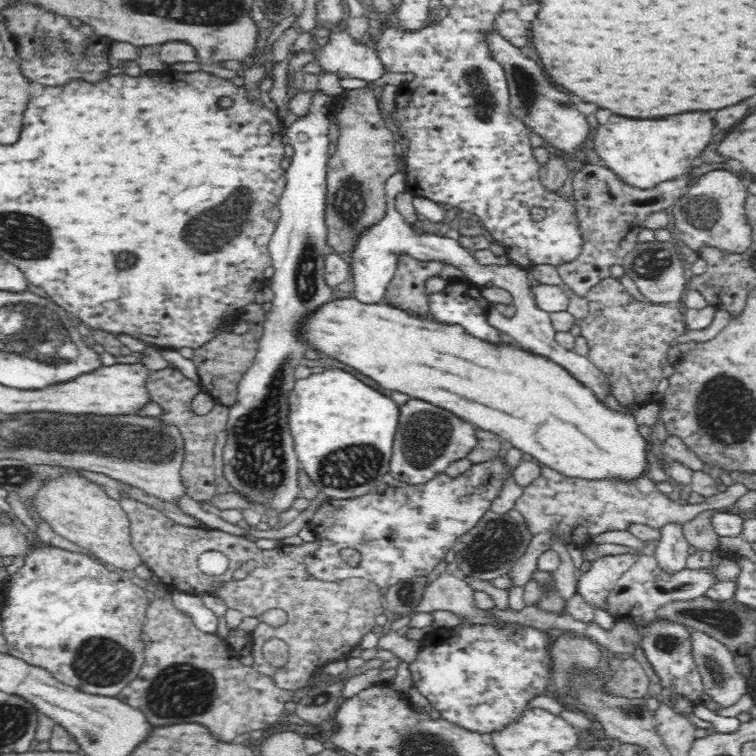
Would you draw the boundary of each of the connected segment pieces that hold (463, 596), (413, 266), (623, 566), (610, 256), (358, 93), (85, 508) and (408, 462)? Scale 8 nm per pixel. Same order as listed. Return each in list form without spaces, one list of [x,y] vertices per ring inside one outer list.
[[[440,574],[425,589],[419,601],[417,612],[450,611],[472,624],[496,623],[498,620],[488,612],[476,607],[473,593],[475,591],[461,579],[461,574]]]
[[[398,256],[398,266],[390,282],[386,285],[384,299],[387,304],[403,311],[411,311],[416,316],[428,317],[430,292],[425,282],[434,276],[439,276],[449,262],[420,261],[412,256]]]
[[[634,554],[606,555],[596,559],[588,571],[579,572],[577,593],[594,608],[606,609],[608,592],[634,560]]]
[[[581,163],[581,167],[572,180],[572,196],[574,218],[582,237],[582,253],[575,260],[552,267],[562,277],[566,289],[584,298],[593,286],[613,276],[610,272],[612,266],[622,266],[625,257],[637,245],[638,233],[644,227],[646,217],[655,212],[670,211],[676,198],[695,182],[690,183],[690,174],[684,174],[650,190],[642,190],[623,184],[604,164]]]
[[[368,86],[365,88],[356,88],[354,90],[348,89],[346,94],[336,96],[334,106],[329,114],[329,124],[331,124],[332,120],[332,122],[334,122],[334,128],[338,128],[338,144],[334,144],[334,153],[329,156],[329,161],[326,164],[327,185],[326,206],[324,206],[324,223],[326,223],[328,245],[335,251],[336,254],[350,253],[355,246],[352,242],[358,238],[358,234],[360,234],[366,226],[376,224],[376,222],[380,222],[380,220],[385,217],[386,199],[384,196],[384,186],[386,185],[386,180],[389,180],[390,176],[394,176],[394,174],[406,172],[404,164],[398,164],[398,160],[402,160],[402,156],[398,156],[398,148],[394,148],[394,132],[390,132],[390,124],[386,124],[386,116],[382,116],[383,110],[382,99],[378,100],[378,98],[374,95],[374,90],[371,86]]]
[[[66,473],[46,482],[33,500],[37,513],[57,532],[80,548],[92,553],[94,558],[109,566],[134,571],[143,564],[139,552],[131,543],[131,522],[121,504],[100,485],[82,477]]]
[[[408,400],[400,406],[400,426],[394,440],[390,474],[402,482],[424,484],[436,474],[442,474],[452,462],[456,462],[476,444],[474,426],[443,408],[434,408],[422,400]]]

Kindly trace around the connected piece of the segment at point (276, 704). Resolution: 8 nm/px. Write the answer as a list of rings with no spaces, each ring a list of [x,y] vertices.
[[[169,596],[149,604],[142,640],[146,662],[138,678],[116,697],[142,710],[154,726],[176,724],[162,720],[198,722],[208,726],[218,740],[228,742],[228,738],[242,732],[266,729],[286,711],[284,704],[294,696],[294,690],[280,688],[271,676],[241,664],[238,652],[228,646],[225,638],[196,629],[192,620],[173,606]]]

